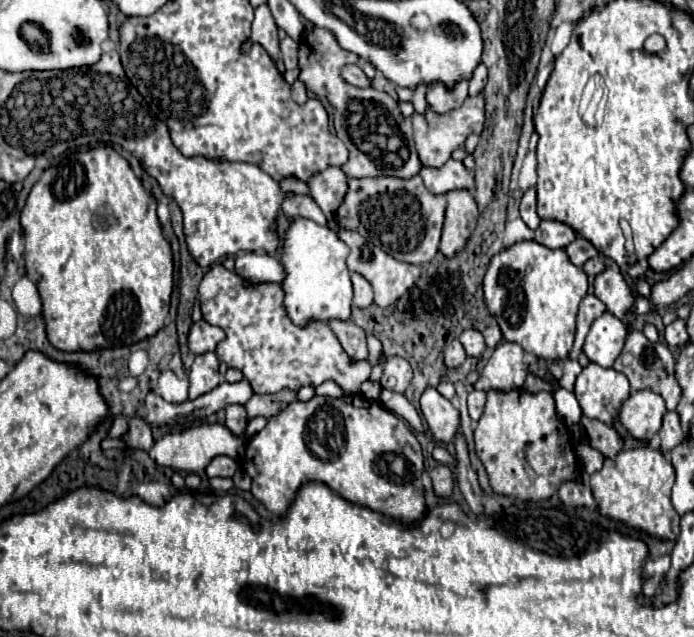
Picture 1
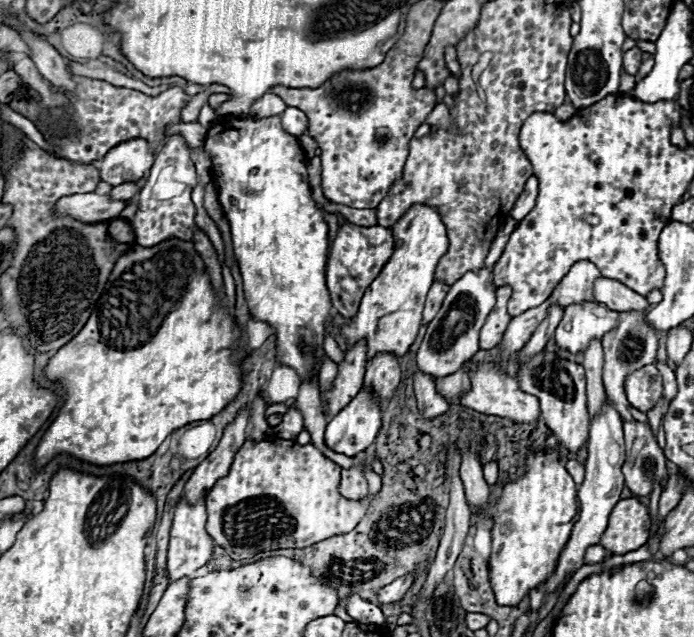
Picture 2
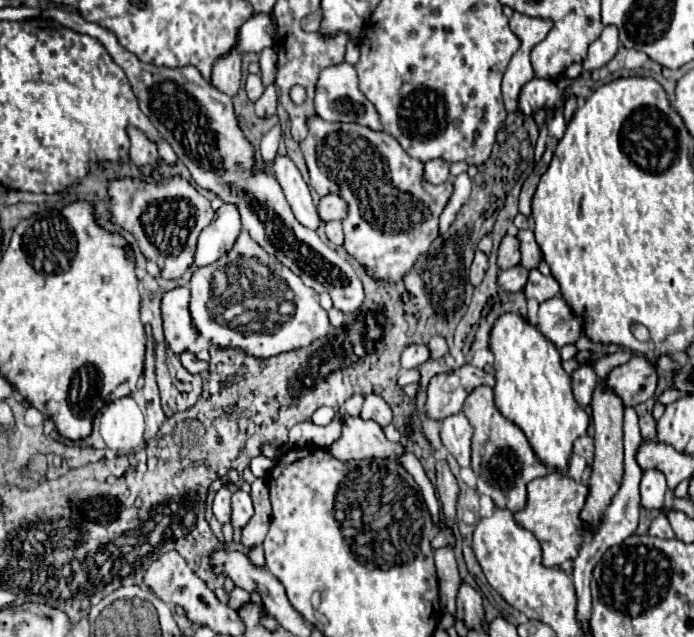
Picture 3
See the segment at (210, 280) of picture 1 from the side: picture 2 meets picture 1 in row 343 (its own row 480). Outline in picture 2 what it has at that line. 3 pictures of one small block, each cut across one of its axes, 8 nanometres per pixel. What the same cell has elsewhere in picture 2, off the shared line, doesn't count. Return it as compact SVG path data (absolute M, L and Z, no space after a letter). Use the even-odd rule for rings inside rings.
M266 438L260 442L246 440L230 466L230 474L222 478L206 496L206 530L214 538L216 546L222 546L228 556L236 560L250 558L264 550L280 550L280 548L304 548L334 534L344 534L352 530L364 510L368 508L368 500L364 502L348 502L338 492L340 484L340 466L320 454L312 444L300 446L294 440L282 438Z

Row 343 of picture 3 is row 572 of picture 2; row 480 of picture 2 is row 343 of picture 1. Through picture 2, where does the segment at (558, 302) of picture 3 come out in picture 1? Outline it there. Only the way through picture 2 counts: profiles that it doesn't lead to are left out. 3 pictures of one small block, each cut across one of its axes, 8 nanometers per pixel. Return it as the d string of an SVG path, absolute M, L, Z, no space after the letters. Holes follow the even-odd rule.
M604 312L600 318L596 318L590 326L590 332L584 342L584 352L590 362L612 368L614 360L622 352L624 340L628 336L628 328L624 322L620 322L610 312Z

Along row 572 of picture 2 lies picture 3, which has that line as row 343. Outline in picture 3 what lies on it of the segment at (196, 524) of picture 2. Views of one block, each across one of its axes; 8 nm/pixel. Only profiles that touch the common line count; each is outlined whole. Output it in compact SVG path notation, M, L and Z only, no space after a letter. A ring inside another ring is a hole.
M176 286L164 292L160 302L164 336L174 354L180 354L182 350L190 348L198 338L198 332L192 326L192 318L188 312L188 302L190 302L190 290L186 286Z

